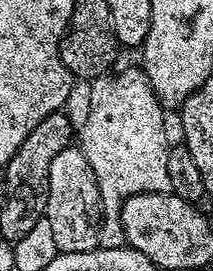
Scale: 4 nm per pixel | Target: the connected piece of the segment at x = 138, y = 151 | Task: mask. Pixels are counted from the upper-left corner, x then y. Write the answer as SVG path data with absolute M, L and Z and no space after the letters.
M136 67L136 69L124 69L121 73L116 72L109 72L91 82L92 90L88 93L88 114L84 117L84 126L81 129L79 126L78 129L78 147L86 155L86 163L90 163L90 171L94 171L94 179L98 183L102 206L100 245L105 249L125 244L122 220L124 202L129 201L134 195L172 191L170 175L166 172L170 140L168 141L168 129L164 126L165 106L150 87L143 68Z

